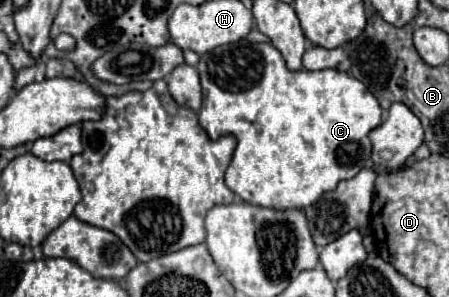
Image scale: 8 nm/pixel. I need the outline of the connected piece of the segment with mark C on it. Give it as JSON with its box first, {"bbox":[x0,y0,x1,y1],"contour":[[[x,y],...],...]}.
{"bbox":[197,39,383,211],"contour":[[[247,39],[221,45],[201,55],[197,71],[203,94],[199,125],[209,139],[219,139],[223,135],[233,135],[237,139],[225,183],[245,203],[277,211],[305,211],[317,203],[323,193],[355,177],[371,157],[369,131],[381,123],[383,111],[371,91],[347,73],[337,69],[289,71],[285,59],[271,43],[251,43]]]}

